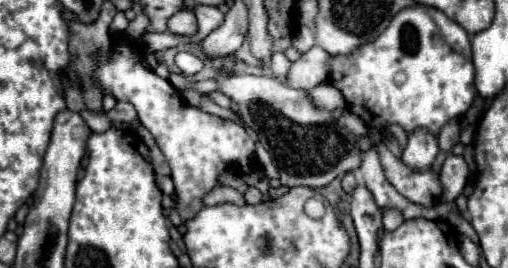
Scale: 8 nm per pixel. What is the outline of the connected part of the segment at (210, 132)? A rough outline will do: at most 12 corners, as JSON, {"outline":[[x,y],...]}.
{"outline":[[118,38],[94,72],[130,102],[172,170],[184,222],[230,166],[256,170],[244,126],[182,102]]}

